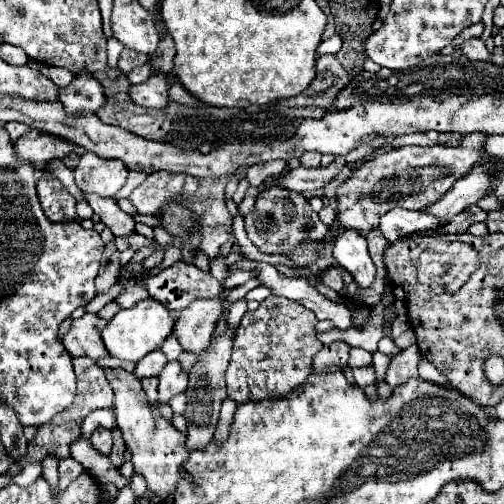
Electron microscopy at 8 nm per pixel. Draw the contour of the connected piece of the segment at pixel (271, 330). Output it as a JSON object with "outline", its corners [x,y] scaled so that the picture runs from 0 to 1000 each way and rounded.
{"outline":[[[536,587],[524,599],[516,599],[512,615],[488,619],[468,659],[464,702],[448,734],[452,786],[472,802],[512,798],[528,786],[563,786],[587,766],[603,762],[607,750],[619,742],[619,706],[627,702],[627,694],[639,694],[639,683],[627,675],[627,655],[623,655],[627,639],[631,631],[611,611],[556,587]]]}

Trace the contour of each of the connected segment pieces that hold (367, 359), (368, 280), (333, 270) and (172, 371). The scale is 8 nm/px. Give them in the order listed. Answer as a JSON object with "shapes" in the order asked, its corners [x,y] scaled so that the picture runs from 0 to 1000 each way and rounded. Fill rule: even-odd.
{"shapes":[[[[698,690],[694,694],[694,726],[738,726],[738,702],[718,694],[718,690]]],[[[683,456],[663,476],[663,520],[687,532],[714,571],[734,571],[746,552],[742,520],[734,516],[726,472],[706,456]]],[[[663,524],[663,528],[647,532],[647,536],[639,536],[639,560],[643,560],[647,567],[655,567],[659,575],[675,579],[679,567],[683,567],[683,560],[679,560],[679,532]]],[[[341,714],[317,738],[317,766],[313,766],[313,798],[333,798],[341,786],[369,778],[373,770],[373,742],[361,734],[353,714]]]]}

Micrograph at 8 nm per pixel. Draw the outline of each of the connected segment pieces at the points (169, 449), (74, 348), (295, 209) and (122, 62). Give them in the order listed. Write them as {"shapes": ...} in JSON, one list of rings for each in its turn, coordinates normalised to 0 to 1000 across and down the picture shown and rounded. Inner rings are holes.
{"shapes":[[[[206,730],[206,742],[226,770],[226,817],[234,833],[234,849],[242,857],[242,869],[262,897],[266,929],[278,944],[290,948],[294,972],[317,984],[337,984],[349,972],[349,956],[361,948],[361,917],[373,909],[369,889],[369,861],[353,857],[329,829],[317,825],[310,806],[302,806],[286,790],[286,774],[278,766],[278,754],[242,734],[242,730]]],[[[167,623],[155,635],[143,635],[139,655],[127,667],[127,690],[143,706],[179,706],[187,714],[218,706],[198,659],[214,639],[194,631],[190,623]]],[[[560,373],[520,377],[508,393],[508,409],[484,429],[484,444],[492,472],[524,504],[563,504],[603,480],[635,480],[635,472],[647,472],[655,460],[599,385]]],[[[246,95],[242,107],[238,107],[238,119],[234,119],[234,135],[242,143],[258,143],[274,131],[286,131],[294,123],[294,111],[290,107],[278,107],[270,99],[258,99],[258,95]]]]}

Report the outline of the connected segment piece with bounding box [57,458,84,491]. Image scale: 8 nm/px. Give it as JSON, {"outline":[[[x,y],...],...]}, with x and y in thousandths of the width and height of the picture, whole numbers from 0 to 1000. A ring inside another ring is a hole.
{"outline":[[[135,909],[135,913],[119,913],[119,925],[115,925],[115,937],[119,937],[119,960],[113,964],[115,974],[125,974],[135,968],[135,960],[159,944],[167,933],[163,925],[147,913],[147,909]]]}

